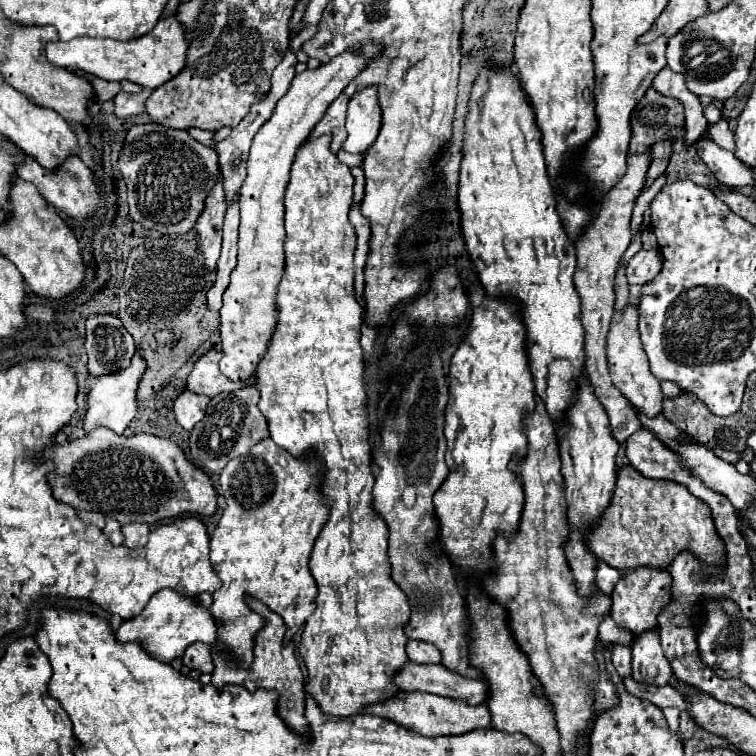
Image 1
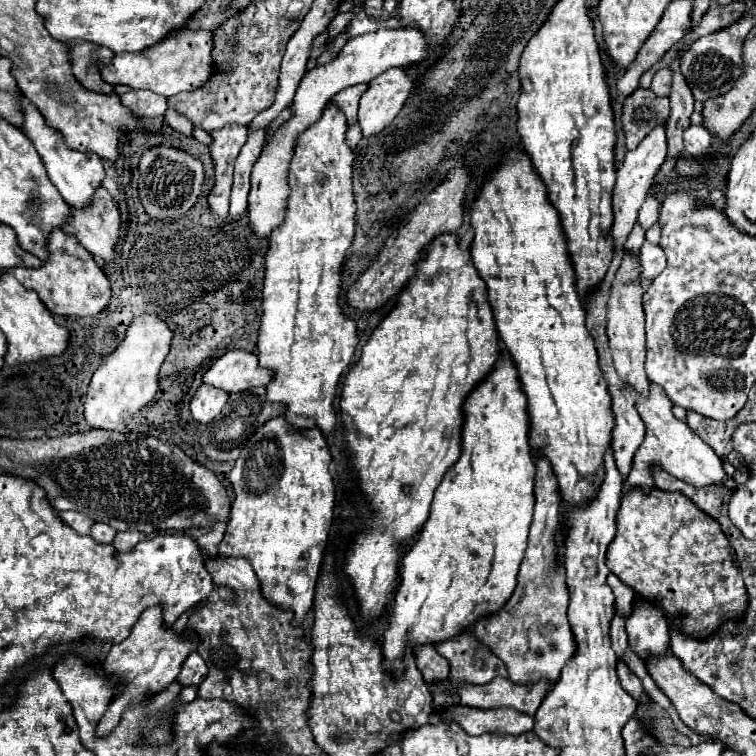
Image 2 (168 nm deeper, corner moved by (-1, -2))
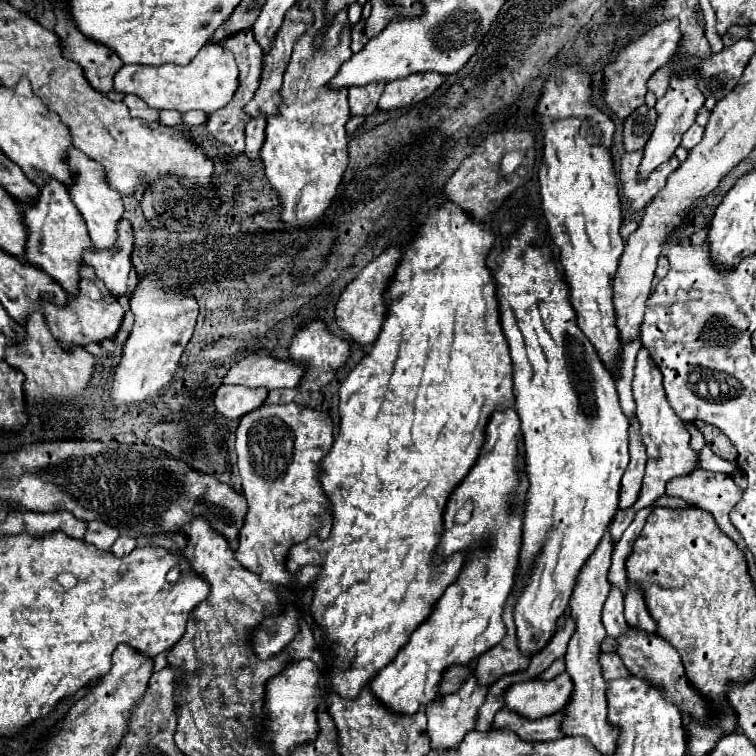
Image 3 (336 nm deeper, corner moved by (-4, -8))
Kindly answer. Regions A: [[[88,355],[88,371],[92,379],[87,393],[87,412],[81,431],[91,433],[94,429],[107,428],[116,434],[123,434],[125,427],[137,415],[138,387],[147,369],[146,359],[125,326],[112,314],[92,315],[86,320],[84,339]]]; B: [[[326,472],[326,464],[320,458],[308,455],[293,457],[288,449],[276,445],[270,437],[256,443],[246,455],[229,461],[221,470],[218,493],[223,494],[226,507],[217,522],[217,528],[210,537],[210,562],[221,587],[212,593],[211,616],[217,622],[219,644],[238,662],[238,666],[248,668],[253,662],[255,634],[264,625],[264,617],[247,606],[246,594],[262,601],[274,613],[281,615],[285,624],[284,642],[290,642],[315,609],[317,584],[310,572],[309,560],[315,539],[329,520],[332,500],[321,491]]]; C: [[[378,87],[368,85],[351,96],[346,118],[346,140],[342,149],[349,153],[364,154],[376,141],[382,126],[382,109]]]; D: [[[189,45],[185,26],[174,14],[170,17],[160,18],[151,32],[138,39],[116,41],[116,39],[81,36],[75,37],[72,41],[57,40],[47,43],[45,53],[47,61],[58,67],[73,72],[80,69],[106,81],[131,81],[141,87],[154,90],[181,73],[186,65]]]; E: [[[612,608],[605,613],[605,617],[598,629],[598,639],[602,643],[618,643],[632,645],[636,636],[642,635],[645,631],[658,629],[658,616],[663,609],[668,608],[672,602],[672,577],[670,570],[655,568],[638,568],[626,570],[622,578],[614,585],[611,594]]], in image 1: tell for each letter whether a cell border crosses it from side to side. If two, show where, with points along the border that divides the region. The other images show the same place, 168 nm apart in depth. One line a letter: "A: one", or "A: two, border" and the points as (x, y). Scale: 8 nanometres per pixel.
A: two, border (136, 344), (134, 353), (125, 366), (114, 372), (101, 374), (92, 379)
B: one
C: one
D: one
E: two, border (610, 612), (611, 617), (618, 624), (626, 627), (633, 638)

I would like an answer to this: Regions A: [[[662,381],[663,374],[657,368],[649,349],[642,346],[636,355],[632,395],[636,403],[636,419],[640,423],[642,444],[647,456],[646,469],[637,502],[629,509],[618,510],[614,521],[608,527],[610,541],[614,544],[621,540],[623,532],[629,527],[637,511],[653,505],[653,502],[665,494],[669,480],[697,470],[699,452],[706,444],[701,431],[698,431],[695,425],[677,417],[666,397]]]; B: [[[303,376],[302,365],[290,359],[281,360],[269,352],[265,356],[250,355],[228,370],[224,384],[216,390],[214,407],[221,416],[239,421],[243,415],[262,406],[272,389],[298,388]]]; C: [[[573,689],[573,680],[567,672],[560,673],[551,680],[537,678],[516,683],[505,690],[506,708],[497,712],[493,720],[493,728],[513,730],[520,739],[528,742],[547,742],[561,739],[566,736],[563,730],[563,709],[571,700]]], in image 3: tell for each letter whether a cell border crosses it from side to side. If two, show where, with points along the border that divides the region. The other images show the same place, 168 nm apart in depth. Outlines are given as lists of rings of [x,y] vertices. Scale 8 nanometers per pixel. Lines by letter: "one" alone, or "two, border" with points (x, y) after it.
A: two, border (685, 422), (684, 424), (689, 434), (689, 445), (698, 452)
B: two, border (224, 384), (242, 384), (249, 387), (263, 386), (268, 391)
C: two, border (506, 708), (511, 708), (532, 719), (562, 712)

